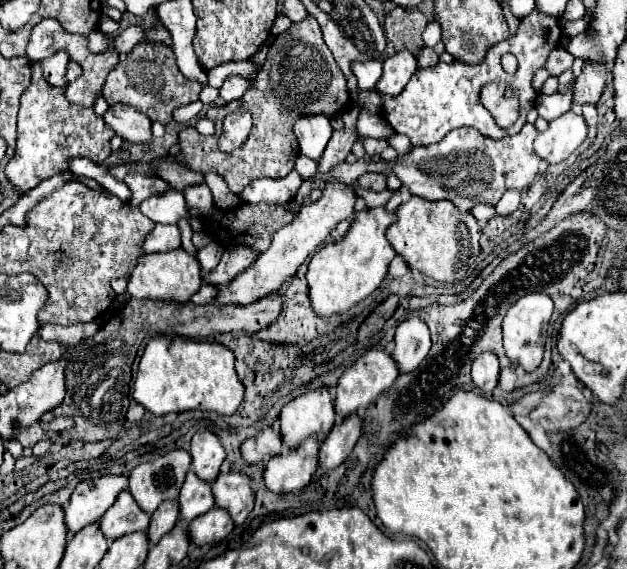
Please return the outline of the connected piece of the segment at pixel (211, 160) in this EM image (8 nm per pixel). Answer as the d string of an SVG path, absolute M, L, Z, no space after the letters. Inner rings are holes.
M306 16L302 22L292 24L290 30L274 38L268 58L254 80L252 88L244 92L244 98L230 102L226 106L210 106L206 118L210 118L216 128L222 126L226 114L244 106L252 112L254 128L250 138L234 152L226 154L218 150L218 136L200 136L196 128L184 128L180 132L180 164L194 172L216 172L220 174L234 194L240 194L246 184L256 178L286 178L294 168L298 156L298 140L292 132L294 120L308 112L326 112L336 116L350 106L350 94L346 90L346 78L338 68L332 52L322 40L322 30L314 16Z

